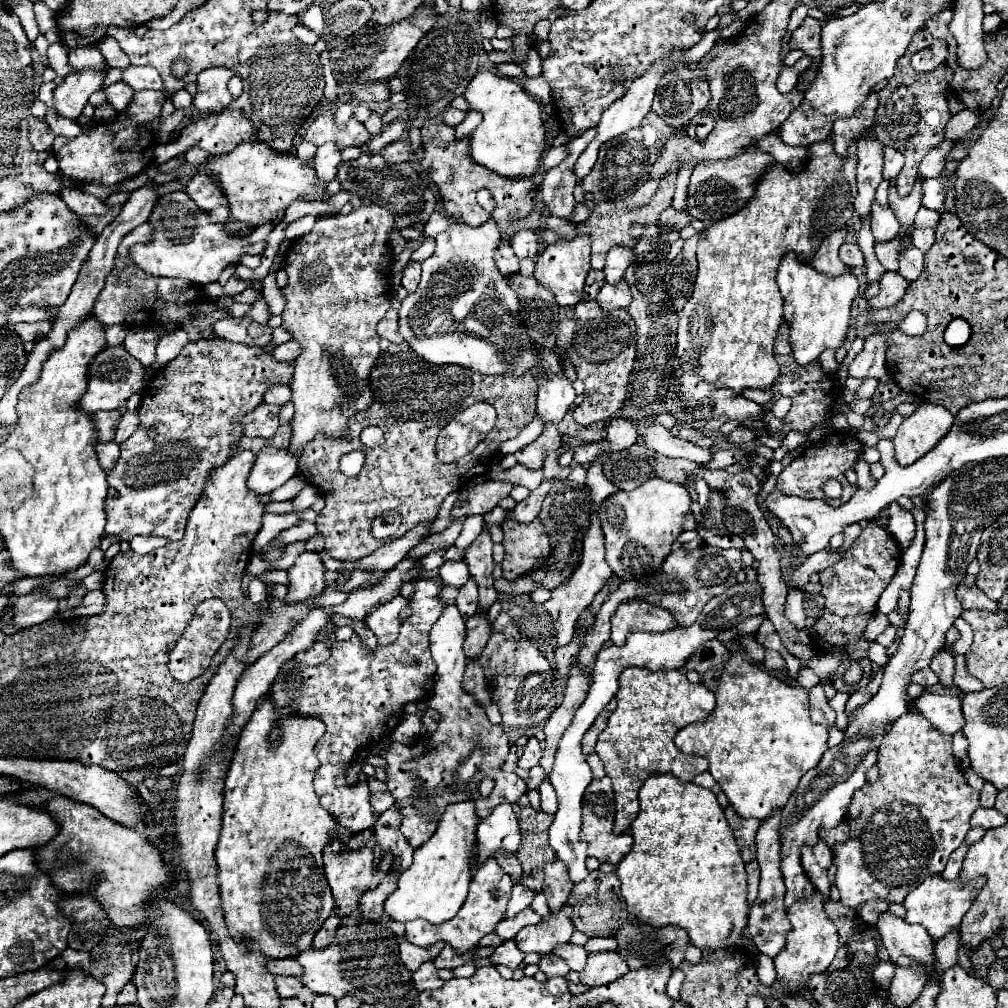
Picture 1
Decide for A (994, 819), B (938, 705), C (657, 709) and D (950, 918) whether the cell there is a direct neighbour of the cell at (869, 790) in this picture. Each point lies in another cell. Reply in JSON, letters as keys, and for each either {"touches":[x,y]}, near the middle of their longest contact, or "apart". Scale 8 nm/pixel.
{"A":{"touches":[971,816]},"B":{"touches":[934,725]},"C":"apart","D":{"touches":[919,884]}}

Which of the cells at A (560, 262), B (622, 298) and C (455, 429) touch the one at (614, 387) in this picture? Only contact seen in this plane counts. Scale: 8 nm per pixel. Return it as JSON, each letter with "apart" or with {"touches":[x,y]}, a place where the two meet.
{"A":{"touches":[573,305]},"B":{"touches":[609,310]},"C":"apart"}

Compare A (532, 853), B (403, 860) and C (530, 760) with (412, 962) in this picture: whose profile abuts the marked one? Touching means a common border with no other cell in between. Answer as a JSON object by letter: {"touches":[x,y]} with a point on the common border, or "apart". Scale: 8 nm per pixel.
{"A":"apart","B":"apart","C":"apart"}

